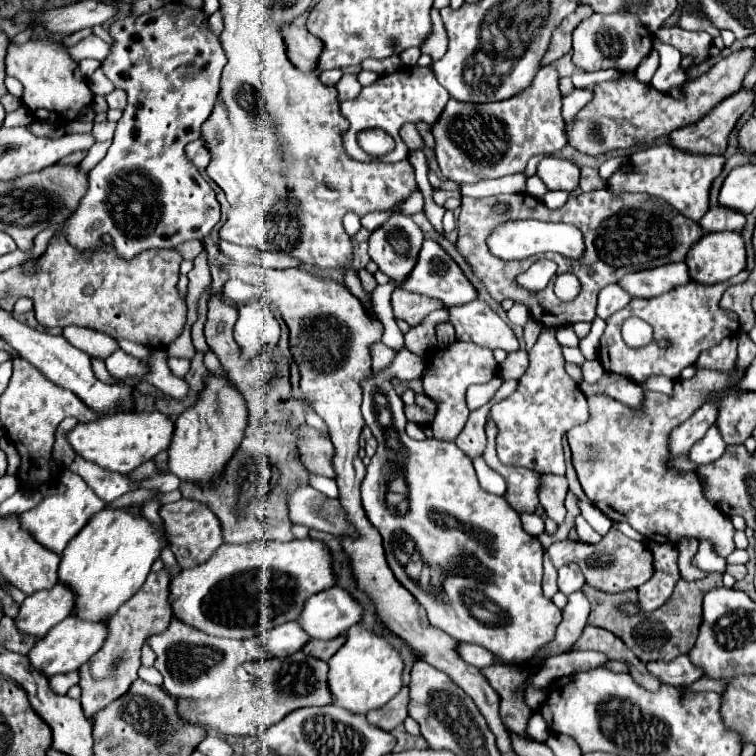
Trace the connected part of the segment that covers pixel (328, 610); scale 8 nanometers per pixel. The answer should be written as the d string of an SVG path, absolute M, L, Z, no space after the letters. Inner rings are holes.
M334 586L310 596L296 622L310 638L332 640L354 626L360 616L362 606L348 592Z

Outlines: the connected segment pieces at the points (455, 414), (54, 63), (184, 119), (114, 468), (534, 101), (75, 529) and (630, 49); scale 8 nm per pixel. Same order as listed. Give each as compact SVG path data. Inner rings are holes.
M452 342L448 346L436 348L432 358L428 358L426 368L422 372L422 382L424 382L424 392L438 402L438 412L432 422L432 436L436 440L444 442L454 442L458 434L462 432L468 420L468 406L466 406L466 388L470 384L486 384L496 376L498 362L494 360L492 352L482 346L474 346L472 342Z
M26 42L14 48L8 48L6 54L6 74L18 78L24 84L22 102L38 120L52 120L68 112L68 122L76 120L82 108L86 108L94 94L88 86L88 80L80 74L78 64L62 50L58 42Z
M172 4L110 24L114 42L108 58L102 62L102 72L116 88L128 94L128 106L118 122L108 154L88 174L90 188L86 196L62 228L68 242L78 250L96 248L102 234L112 234L118 256L132 258L150 248L176 248L188 240L202 240L218 224L220 202L216 200L216 192L184 154L184 146L200 138L200 126L214 108L220 72L226 64L220 38L210 30L208 18L210 14L202 8L194 10L186 4ZM92 240L96 240L94 246L82 248L82 242Z
M126 412L126 414L116 414L112 418L98 418L94 422L80 422L64 436L72 446L72 450L84 460L94 462L110 472L128 474L144 460L150 460L160 450L168 448L172 432L174 432L172 420L160 412L152 412L152 414Z
M554 64L542 66L534 76L534 82L526 90L514 94L514 98L488 104L446 104L438 118L438 124L432 126L438 166L448 180L456 180L460 184L522 172L532 156L556 154L566 146L568 140L564 132L564 118L560 112L562 112L562 96L558 90L558 68Z
M62 470L60 472L60 482L66 486L64 494L56 494L56 496L48 496L44 498L36 508L22 512L20 518L20 526L44 548L62 554L62 550L68 546L68 542L90 522L90 518L94 514L98 514L106 504L86 486L86 482L72 470Z
M622 12L622 14L592 14L590 18L582 20L574 30L574 44L572 44L572 62L586 72L592 70L628 70L636 68L652 50L652 34L638 22L636 16Z

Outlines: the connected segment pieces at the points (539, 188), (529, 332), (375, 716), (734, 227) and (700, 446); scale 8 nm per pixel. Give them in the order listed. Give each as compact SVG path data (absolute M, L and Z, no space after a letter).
M530 176L530 178L528 178L526 192L528 192L530 196L534 196L534 198L538 198L538 200L540 200L540 198L548 192L548 188L546 188L546 184L544 184L538 176Z
M528 320L528 324L524 326L524 344L526 344L526 350L530 350L534 346L534 342L536 342L536 338L538 338L540 332L542 332L540 324Z
M404 686L404 688L386 704L386 708L376 710L376 712L372 710L372 714L366 714L366 716L370 716L370 724L374 724L374 726L390 732L390 730L394 730L394 728L408 716L406 708L408 708L408 686Z
M716 206L716 208L708 210L698 224L702 226L704 232L724 232L724 230L738 232L744 228L744 222L746 222L744 214L730 210L730 208Z
M712 426L712 428L706 432L706 436L692 446L692 450L688 452L688 460L690 460L692 464L696 464L696 466L710 464L710 462L714 462L720 454L724 454L724 448L726 448L726 444L724 444L722 436L718 434L716 426Z

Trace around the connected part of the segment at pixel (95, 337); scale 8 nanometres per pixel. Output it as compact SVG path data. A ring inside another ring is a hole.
M68 326L68 328L64 328L64 338L78 350L86 352L90 358L104 360L112 352L120 350L116 338L112 338L104 332L98 332L98 330L90 330L90 328Z

